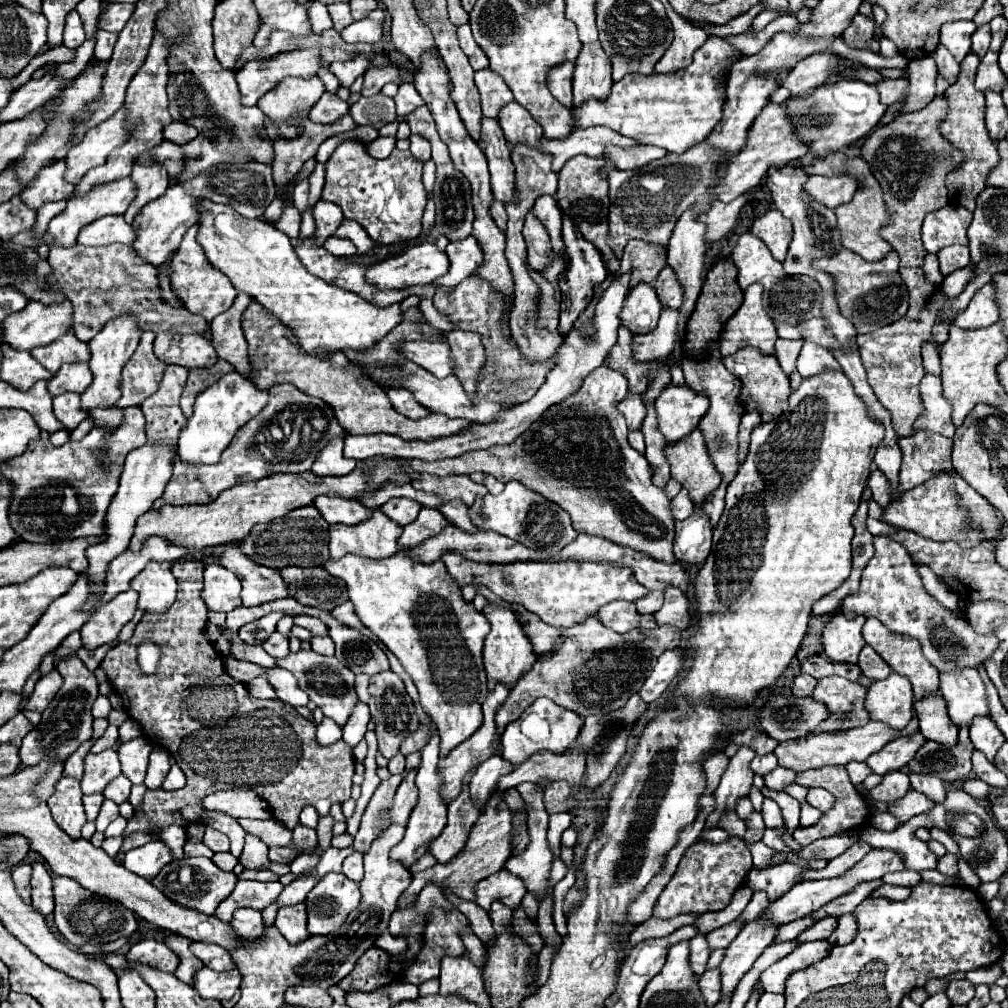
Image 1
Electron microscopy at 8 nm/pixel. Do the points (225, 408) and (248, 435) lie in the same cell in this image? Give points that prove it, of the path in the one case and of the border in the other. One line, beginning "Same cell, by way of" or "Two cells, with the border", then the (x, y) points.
Two cells, with the border (176, 455), (179, 455), (188, 465), (216, 464), (220, 460), (223, 450), (226, 450), (227, 446), (233, 441), (235, 434), (268, 404), (268, 391)

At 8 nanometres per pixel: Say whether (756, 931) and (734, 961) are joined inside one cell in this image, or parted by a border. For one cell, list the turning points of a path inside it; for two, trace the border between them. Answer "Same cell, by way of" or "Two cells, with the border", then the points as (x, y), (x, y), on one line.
Same cell, by way of (739, 961)

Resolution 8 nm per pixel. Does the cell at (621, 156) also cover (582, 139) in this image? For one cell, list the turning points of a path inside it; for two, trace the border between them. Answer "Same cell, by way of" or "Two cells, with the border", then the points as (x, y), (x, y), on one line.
Two cells, with the border (602, 157), (608, 145), (629, 147), (636, 146), (638, 144)

